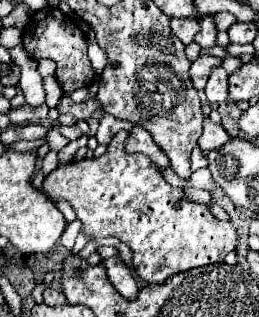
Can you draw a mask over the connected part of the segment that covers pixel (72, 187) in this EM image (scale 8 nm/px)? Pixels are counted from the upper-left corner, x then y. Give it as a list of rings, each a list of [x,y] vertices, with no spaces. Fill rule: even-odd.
[[[125,130],[119,131],[111,139],[107,151],[101,157],[83,159],[69,163],[65,167],[57,167],[51,175],[45,177],[43,191],[49,197],[67,199],[75,209],[77,219],[81,219],[83,231],[89,237],[117,237],[119,241],[127,243],[133,251],[133,269],[137,277],[145,283],[163,283],[175,273],[223,261],[225,255],[231,253],[237,245],[235,227],[229,221],[219,223],[205,205],[187,199],[183,189],[171,187],[163,179],[161,169],[155,167],[155,163],[147,155],[125,153],[124,144],[128,135]]]

